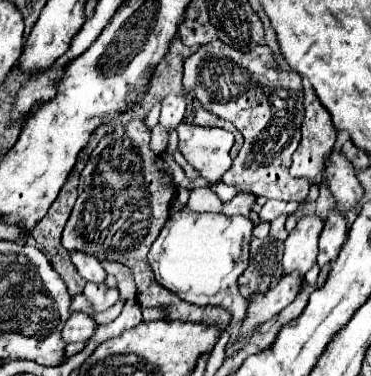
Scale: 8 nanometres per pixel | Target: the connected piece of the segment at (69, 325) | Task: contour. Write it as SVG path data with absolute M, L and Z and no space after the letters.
M71 312L69 320L63 326L61 338L67 344L71 344L71 342L87 342L93 336L95 326L97 324L95 324L95 320L89 314L85 314L85 312Z

